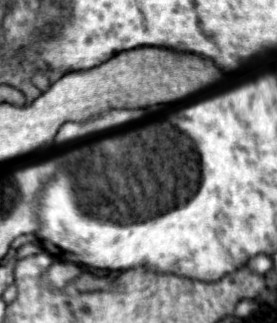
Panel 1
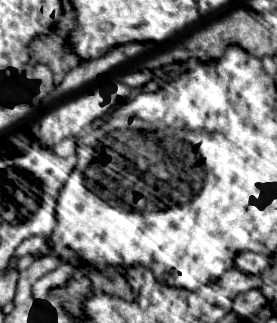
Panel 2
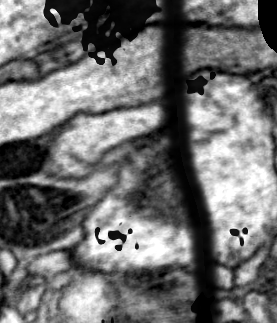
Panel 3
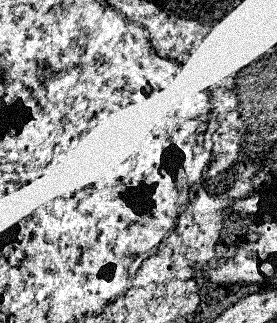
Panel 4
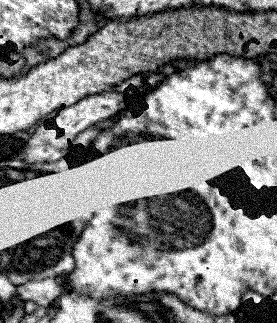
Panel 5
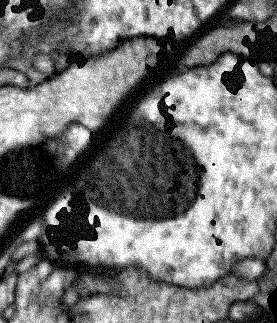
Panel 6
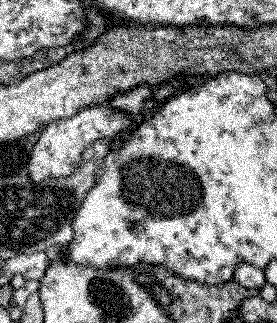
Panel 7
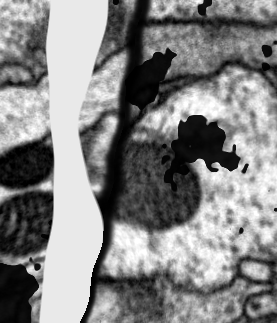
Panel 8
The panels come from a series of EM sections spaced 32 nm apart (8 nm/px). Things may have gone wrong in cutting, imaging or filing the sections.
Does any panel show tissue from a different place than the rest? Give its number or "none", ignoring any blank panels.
4

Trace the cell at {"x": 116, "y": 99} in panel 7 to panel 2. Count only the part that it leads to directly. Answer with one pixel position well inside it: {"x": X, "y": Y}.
{"x": 136, "y": 81}

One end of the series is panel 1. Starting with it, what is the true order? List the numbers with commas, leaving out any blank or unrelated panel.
1, 6, 2, 8, 3, 5, 7

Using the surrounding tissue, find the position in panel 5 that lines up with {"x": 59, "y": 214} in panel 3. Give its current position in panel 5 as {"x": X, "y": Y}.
{"x": 49, "y": 243}

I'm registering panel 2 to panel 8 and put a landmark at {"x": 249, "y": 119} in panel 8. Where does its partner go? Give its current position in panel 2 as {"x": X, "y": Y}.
{"x": 245, "y": 111}

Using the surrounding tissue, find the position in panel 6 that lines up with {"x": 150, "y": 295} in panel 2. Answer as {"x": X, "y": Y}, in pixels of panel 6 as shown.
{"x": 146, "y": 290}

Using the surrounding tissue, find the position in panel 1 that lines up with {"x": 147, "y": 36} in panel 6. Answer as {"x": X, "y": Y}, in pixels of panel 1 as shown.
{"x": 145, "y": 45}

